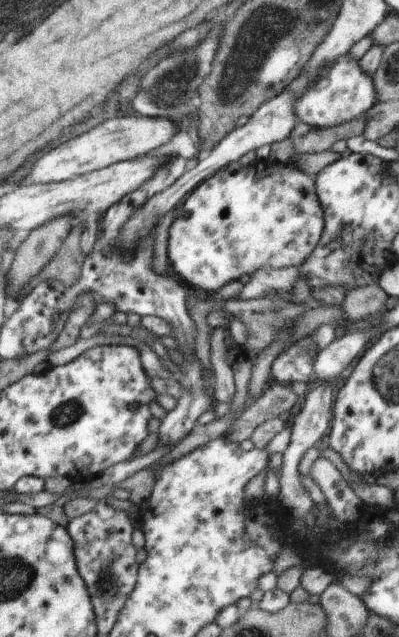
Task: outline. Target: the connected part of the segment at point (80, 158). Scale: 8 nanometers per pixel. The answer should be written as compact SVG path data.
M134 115L134 117L122 117L122 119L108 119L102 125L94 127L92 131L78 135L76 139L70 139L68 143L42 155L38 163L32 167L26 181L20 181L18 184L47 184L69 180L124 160L133 160L172 141L174 135L180 131L182 131L180 125L165 117Z

